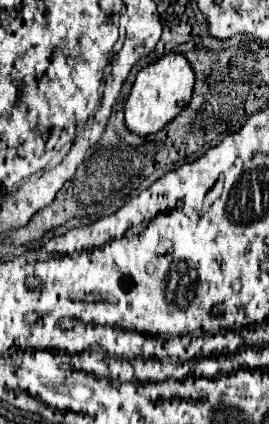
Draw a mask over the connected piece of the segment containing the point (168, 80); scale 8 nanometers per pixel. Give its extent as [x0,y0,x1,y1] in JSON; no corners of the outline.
[126,53,194,135]

